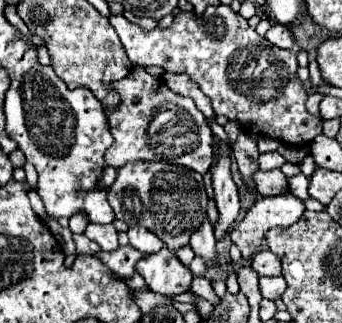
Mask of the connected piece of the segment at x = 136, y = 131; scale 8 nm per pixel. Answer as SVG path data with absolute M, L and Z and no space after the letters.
M135 67L125 79L115 81L113 89L121 95L121 105L109 117L109 129L115 141L105 153L107 165L117 169L129 161L167 161L201 175L211 167L213 133L193 99L173 93L163 79L149 75L141 67Z

